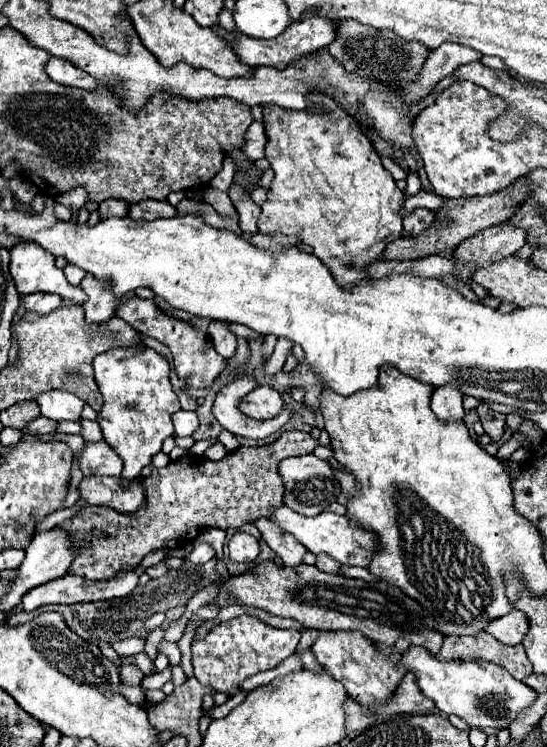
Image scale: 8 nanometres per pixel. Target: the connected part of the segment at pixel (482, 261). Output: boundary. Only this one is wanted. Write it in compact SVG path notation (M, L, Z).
M501 223L483 229L481 233L461 241L459 247L453 251L453 257L457 259L455 263L459 279L469 281L471 269L475 265L489 265L493 261L499 261L501 257L519 251L523 245L525 231L511 223Z

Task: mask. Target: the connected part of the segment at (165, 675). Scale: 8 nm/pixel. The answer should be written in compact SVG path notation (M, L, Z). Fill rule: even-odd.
M165 669L161 673L151 673L141 681L141 687L143 689L161 689L163 683L169 679L171 679L171 669Z

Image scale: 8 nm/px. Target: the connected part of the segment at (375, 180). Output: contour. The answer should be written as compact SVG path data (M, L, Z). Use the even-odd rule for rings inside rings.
M313 93L311 95L311 101L313 101L313 113L307 113L307 111L289 111L289 109L281 109L281 107L271 107L271 105L265 105L265 131L267 131L267 149L265 149L265 157L269 159L271 163L271 169L275 171L275 177L273 177L273 183L267 191L267 199L265 203L261 205L261 217L259 217L259 231L261 233L285 233L285 235L297 235L305 245L313 247L313 255L317 255L317 259L321 259L321 263L325 263L329 267L329 271L333 273L333 277L343 285L343 287L351 287L355 285L357 281L363 281L367 279L367 275L363 273L363 269L371 263L371 261L377 261L383 253L383 249L387 247L389 241L395 241L401 237L403 233L403 217L399 215L401 207L403 207L403 191L395 185L395 179L391 177L389 171L383 169L381 165L381 159L379 159L379 153L373 149L371 141L365 137L361 125L351 117L347 115L333 99L321 95L321 93ZM323 105L323 111L327 111L325 115L321 113L315 113L319 107Z

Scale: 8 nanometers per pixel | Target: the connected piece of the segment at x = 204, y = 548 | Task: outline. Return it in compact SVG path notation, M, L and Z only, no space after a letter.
M199 543L199 545L195 545L195 549L191 551L191 555L187 559L195 565L201 565L201 563L207 563L209 559L213 559L213 557L215 557L215 549L211 547L211 543Z

